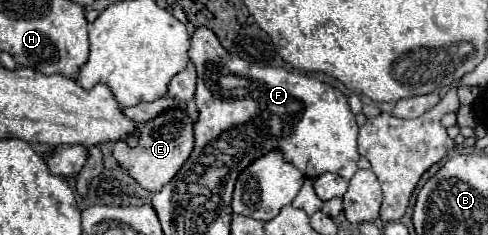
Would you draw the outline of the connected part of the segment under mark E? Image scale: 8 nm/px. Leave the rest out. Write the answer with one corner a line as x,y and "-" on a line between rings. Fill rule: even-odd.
184,106
178,108
170,108
164,110
162,114
158,114
156,118
136,124
136,130
140,132
140,142
138,146
128,146
124,140
118,140
114,144
114,158
118,160
118,164
130,172
132,178
138,180
138,184
146,190
158,192
164,184
168,184
178,170
182,168
182,164
188,160
192,148
194,148
194,132
192,132
192,120
186,112

